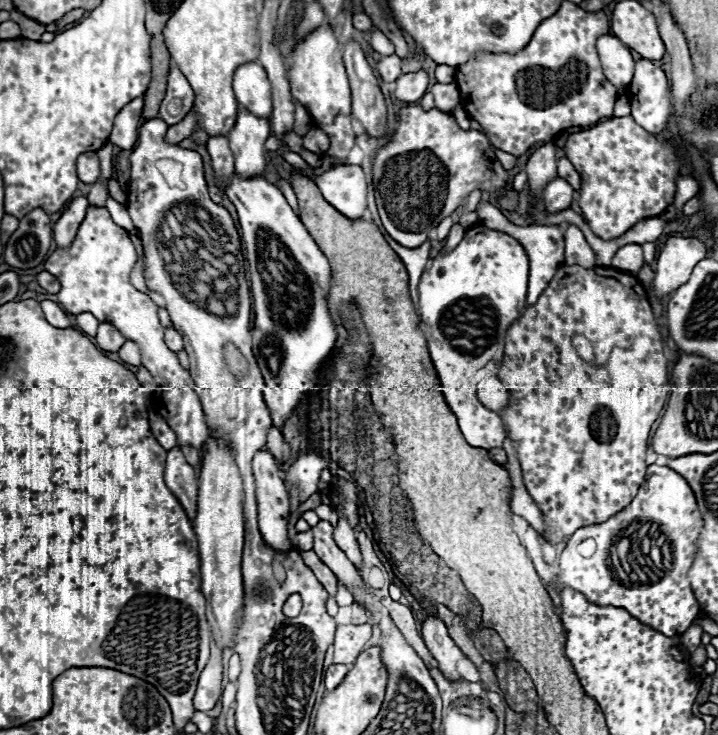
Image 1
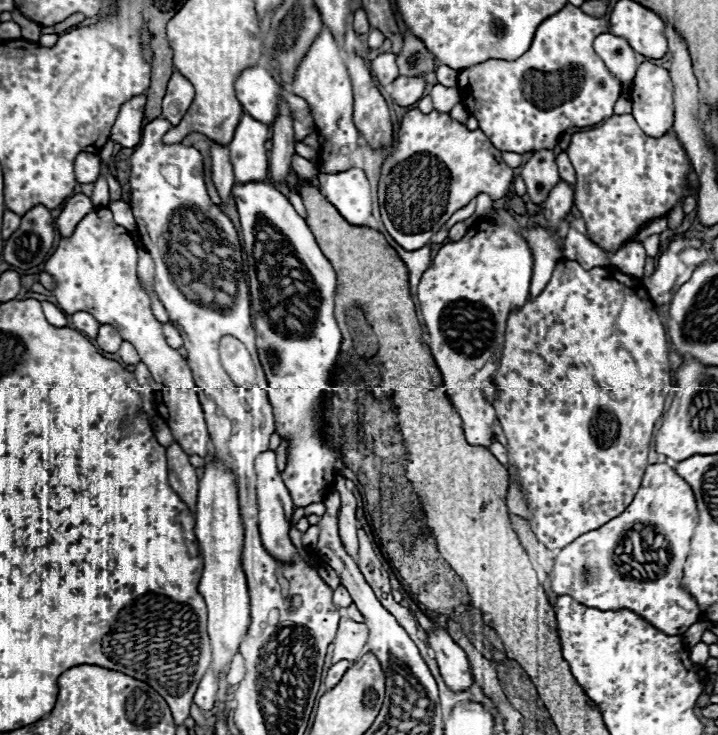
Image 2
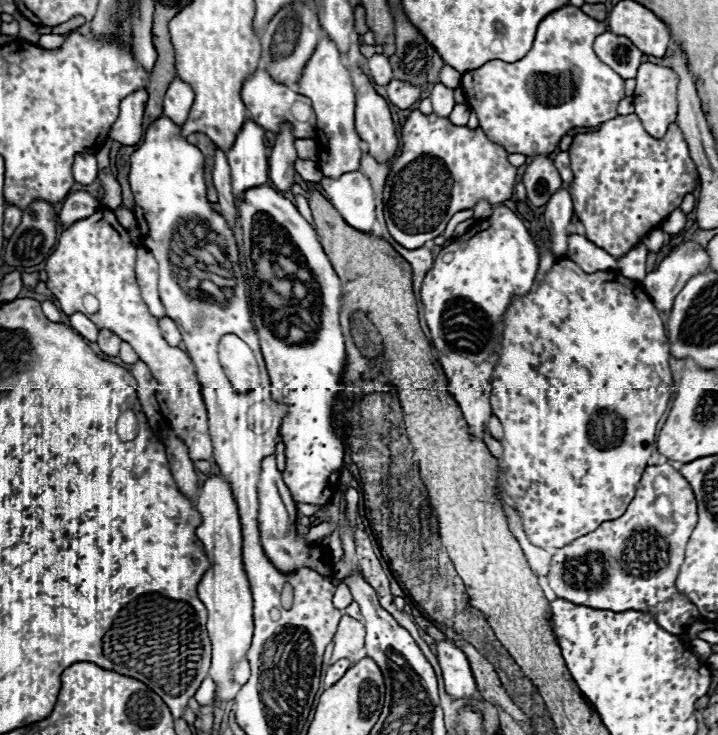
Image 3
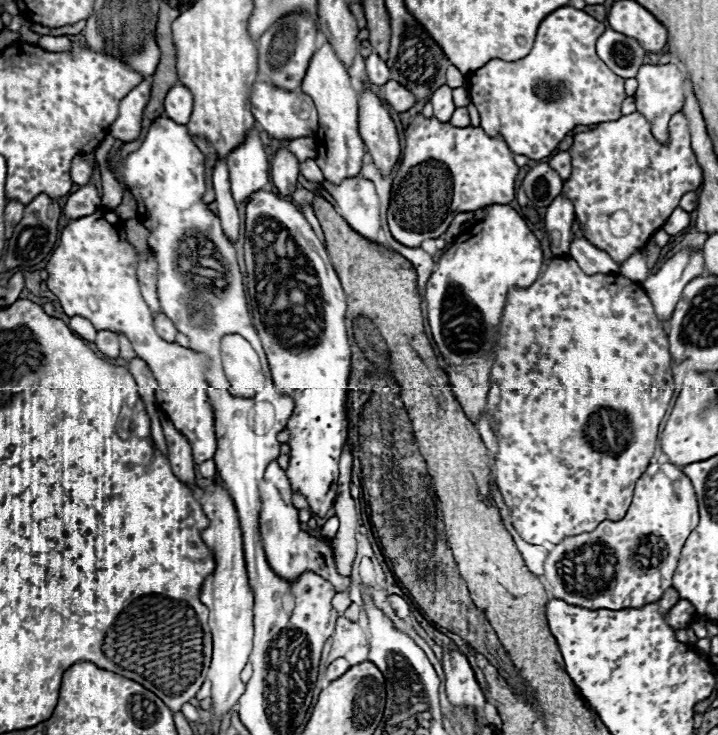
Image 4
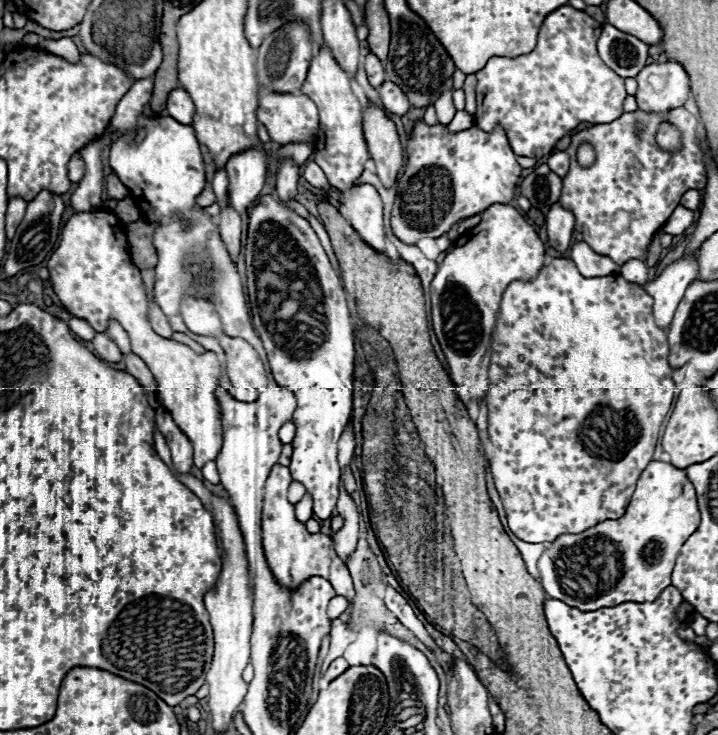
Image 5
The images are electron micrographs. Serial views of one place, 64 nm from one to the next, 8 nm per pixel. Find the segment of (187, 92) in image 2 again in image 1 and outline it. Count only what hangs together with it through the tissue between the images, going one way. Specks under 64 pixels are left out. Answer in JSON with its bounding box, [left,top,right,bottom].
[160,64,194,126]

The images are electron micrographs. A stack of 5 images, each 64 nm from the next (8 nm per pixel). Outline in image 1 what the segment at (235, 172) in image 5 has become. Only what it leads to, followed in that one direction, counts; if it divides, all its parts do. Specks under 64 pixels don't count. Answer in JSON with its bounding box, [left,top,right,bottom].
[230,108,270,178]

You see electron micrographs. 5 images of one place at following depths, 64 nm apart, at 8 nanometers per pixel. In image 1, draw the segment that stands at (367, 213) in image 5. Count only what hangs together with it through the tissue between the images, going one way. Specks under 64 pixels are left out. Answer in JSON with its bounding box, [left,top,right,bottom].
[314,166,368,220]

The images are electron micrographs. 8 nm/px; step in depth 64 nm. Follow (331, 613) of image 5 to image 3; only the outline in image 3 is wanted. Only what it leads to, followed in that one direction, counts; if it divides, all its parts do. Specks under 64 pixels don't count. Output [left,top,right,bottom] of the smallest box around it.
[334,584,352,610]

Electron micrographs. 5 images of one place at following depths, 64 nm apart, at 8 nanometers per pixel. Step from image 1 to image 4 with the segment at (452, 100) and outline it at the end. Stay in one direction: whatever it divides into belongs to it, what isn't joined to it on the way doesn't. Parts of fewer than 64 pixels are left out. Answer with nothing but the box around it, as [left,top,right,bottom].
[430,86,456,122]

